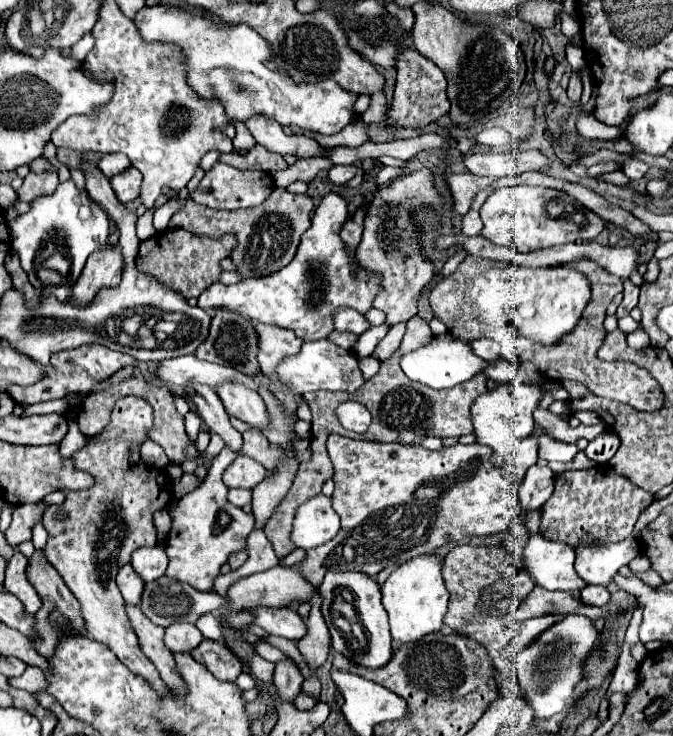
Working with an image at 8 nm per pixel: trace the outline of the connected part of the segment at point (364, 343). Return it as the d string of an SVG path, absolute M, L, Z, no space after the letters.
M382 323L382 325L378 325L378 327L370 327L370 329L364 331L362 335L358 335L356 345L354 345L354 351L352 351L354 357L356 357L356 359L370 357L386 333L388 333L388 327Z

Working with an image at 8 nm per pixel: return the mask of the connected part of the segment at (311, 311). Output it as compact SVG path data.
M328 193L322 203L316 207L314 215L312 215L312 227L302 235L302 241L298 245L298 251L294 255L294 259L290 261L290 265L286 265L284 269L264 275L264 277L248 277L242 279L236 285L224 285L224 283L216 283L214 287L208 287L202 295L200 295L200 307L202 309L228 309L228 311L238 311L244 317L250 317L254 321L262 321L262 323L274 323L278 327L286 327L292 329L302 341L318 341L324 339L328 333L334 331L332 323L330 323L330 315L336 307L354 307L356 311L360 311L362 315L366 315L366 311L372 307L372 299L374 293L378 293L378 279L372 275L366 275L362 271L362 267L356 263L352 263L352 259L348 257L344 243L340 239L340 229L348 219L348 203L346 199L342 199L336 193Z

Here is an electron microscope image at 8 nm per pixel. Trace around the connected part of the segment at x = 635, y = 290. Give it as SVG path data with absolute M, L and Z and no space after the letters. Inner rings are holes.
M624 279L624 299L616 311L616 317L624 317L632 311L632 307L638 305L638 295L640 295L640 287L636 287L630 279Z

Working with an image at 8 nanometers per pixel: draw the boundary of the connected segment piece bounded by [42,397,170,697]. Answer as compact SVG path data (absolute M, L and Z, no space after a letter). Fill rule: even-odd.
M122 397L112 411L106 431L98 437L88 437L90 445L72 457L82 471L90 471L90 475L98 479L98 485L90 487L90 491L64 491L66 501L62 505L50 505L42 523L50 535L46 559L80 601L88 637L110 647L132 673L142 675L152 689L164 697L168 687L160 679L154 663L142 653L116 585L118 569L130 563L132 551L138 547L154 547L156 527L152 523L152 513L170 503L170 483L164 473L156 469L156 475L154 467L148 467L138 453L138 447L146 439L146 431L150 427L150 403L140 397ZM58 507L66 511L66 523L54 523L54 511L58 511Z

